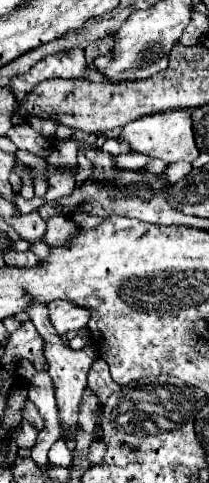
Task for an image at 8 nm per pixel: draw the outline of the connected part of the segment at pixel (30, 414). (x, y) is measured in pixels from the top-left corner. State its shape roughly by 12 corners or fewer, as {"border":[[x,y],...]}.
{"border":[[31,402],[25,404],[23,418],[33,422],[39,430],[43,420]]}

